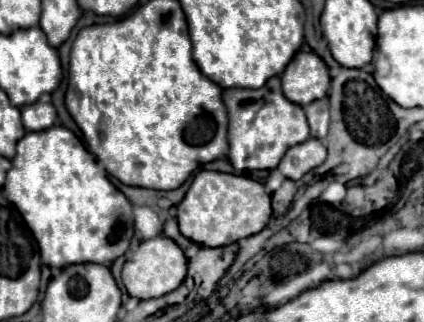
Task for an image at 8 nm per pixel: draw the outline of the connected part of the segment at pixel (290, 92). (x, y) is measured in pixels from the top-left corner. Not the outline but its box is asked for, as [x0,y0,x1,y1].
[281,52,329,104]

